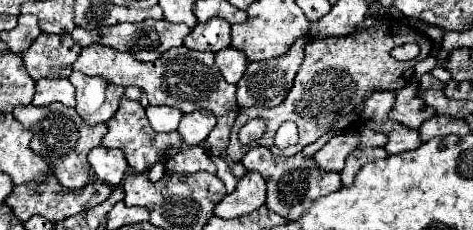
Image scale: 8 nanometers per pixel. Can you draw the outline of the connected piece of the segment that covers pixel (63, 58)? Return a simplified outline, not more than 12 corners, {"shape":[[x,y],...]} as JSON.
{"shape":[[42,34],[22,54],[34,80],[68,78],[80,46]]}

